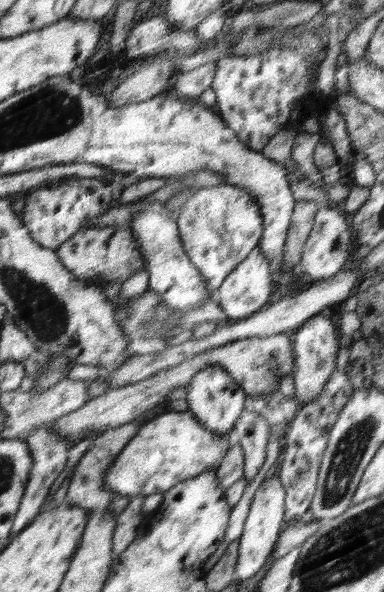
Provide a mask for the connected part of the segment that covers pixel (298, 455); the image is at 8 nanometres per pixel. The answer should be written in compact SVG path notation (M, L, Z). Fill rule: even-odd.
M335 369L325 389L318 394L318 398L299 408L285 432L282 450L284 457L282 457L282 463L276 475L282 478L282 485L285 485L288 490L285 520L290 525L299 521L310 507L317 486L319 469L324 461L323 456L330 435L329 431L332 431L341 409L348 403L352 392L354 389L348 374L344 370Z

